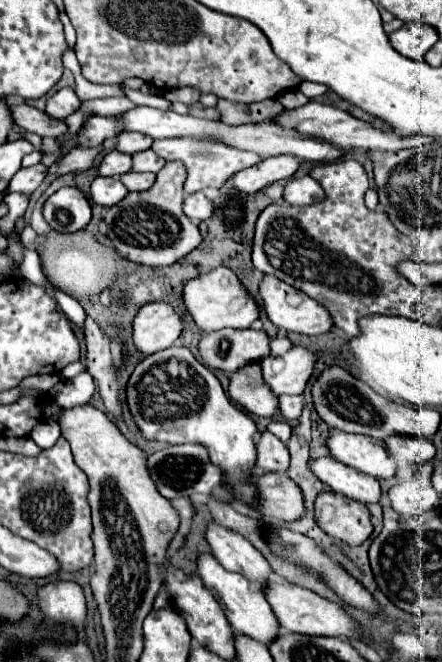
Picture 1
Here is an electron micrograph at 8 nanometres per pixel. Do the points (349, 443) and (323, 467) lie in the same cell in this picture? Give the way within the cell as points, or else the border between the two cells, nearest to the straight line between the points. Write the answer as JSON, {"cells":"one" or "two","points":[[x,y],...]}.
{"cells":"two","points":[[331,457],[343,462],[346,466],[351,466],[356,468],[356,470],[360,470],[360,472],[365,472],[379,481]]}

